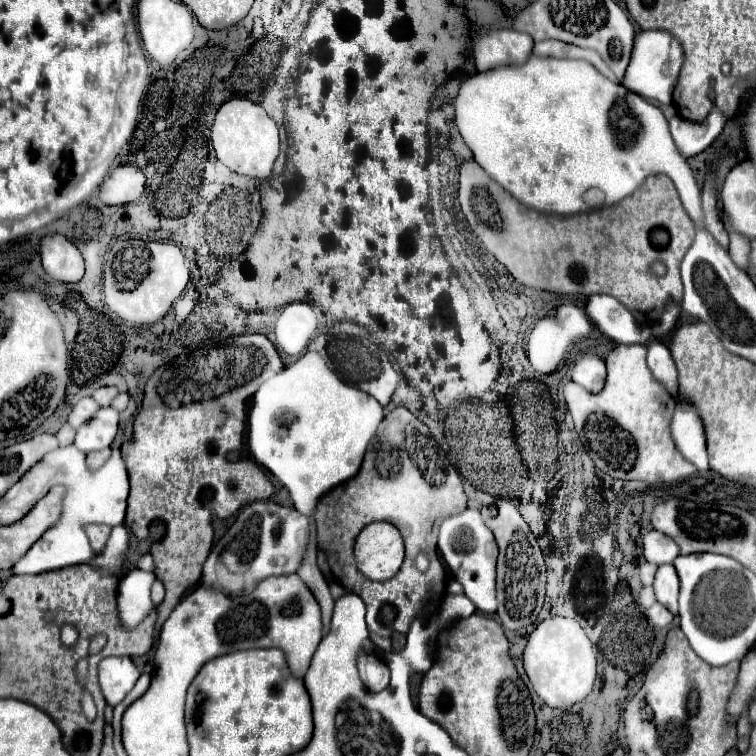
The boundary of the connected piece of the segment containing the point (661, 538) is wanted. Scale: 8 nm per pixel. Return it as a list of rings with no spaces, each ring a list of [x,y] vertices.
[[[651,530],[645,534],[643,538],[643,554],[647,558],[647,562],[651,564],[671,564],[677,556],[679,556],[679,548],[677,544],[665,536],[663,532],[657,532],[657,530]]]

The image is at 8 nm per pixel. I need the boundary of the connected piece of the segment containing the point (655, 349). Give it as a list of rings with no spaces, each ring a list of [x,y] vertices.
[[[653,338],[647,344],[647,364],[653,372],[653,376],[669,390],[671,396],[677,396],[677,368],[671,358],[671,352],[667,346],[663,346],[657,338]]]

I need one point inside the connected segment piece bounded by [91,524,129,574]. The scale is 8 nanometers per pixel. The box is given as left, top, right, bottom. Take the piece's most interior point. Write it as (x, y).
(112, 557)

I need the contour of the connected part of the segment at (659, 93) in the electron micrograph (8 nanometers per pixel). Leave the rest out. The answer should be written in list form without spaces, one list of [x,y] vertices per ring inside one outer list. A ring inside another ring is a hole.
[[[641,30],[641,32],[637,32],[635,42],[633,42],[631,60],[629,60],[629,66],[625,70],[625,78],[621,84],[647,100],[669,106],[671,96],[673,96],[673,88],[679,78],[679,66],[683,62],[683,60],[671,60],[671,54],[669,54],[671,42],[673,42],[673,34],[667,30]]]

